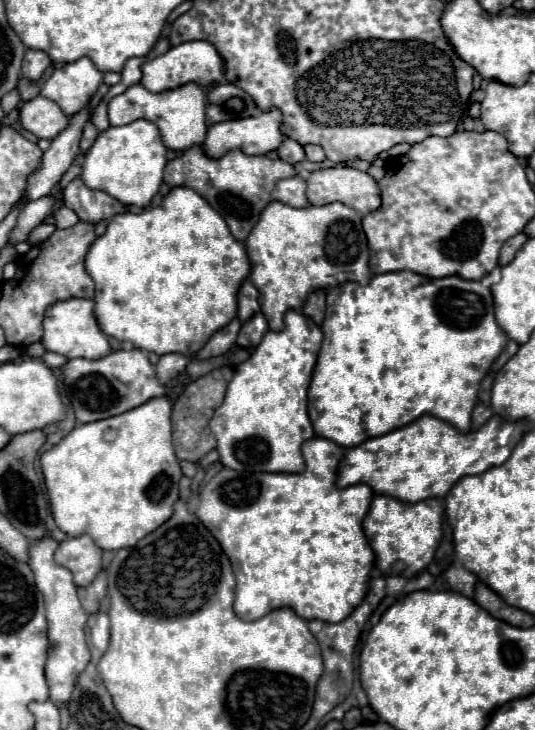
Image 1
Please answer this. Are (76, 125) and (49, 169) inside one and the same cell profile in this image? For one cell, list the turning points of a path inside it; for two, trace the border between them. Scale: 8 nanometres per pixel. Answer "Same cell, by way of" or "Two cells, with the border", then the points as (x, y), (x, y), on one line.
Same cell, by way of (66, 149)

